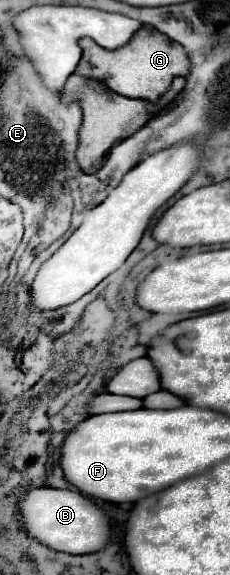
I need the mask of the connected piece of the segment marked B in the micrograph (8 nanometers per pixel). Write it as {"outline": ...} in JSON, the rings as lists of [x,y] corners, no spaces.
{"outline":[[[51,487],[29,489],[25,495],[21,495],[19,513],[23,517],[27,533],[55,551],[71,555],[87,555],[105,549],[111,541],[111,521],[107,511],[79,491],[51,489]]]}

